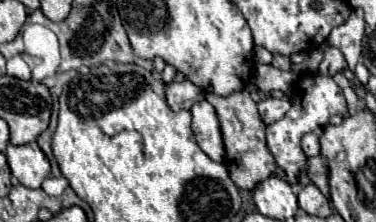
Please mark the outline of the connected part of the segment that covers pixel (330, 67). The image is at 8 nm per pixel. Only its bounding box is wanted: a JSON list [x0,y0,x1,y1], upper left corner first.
[318,45,346,75]

